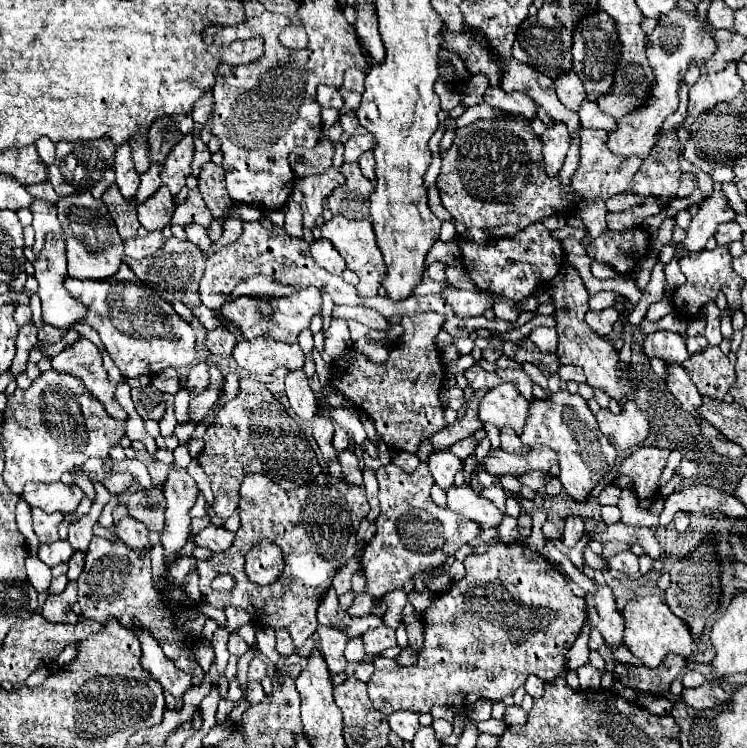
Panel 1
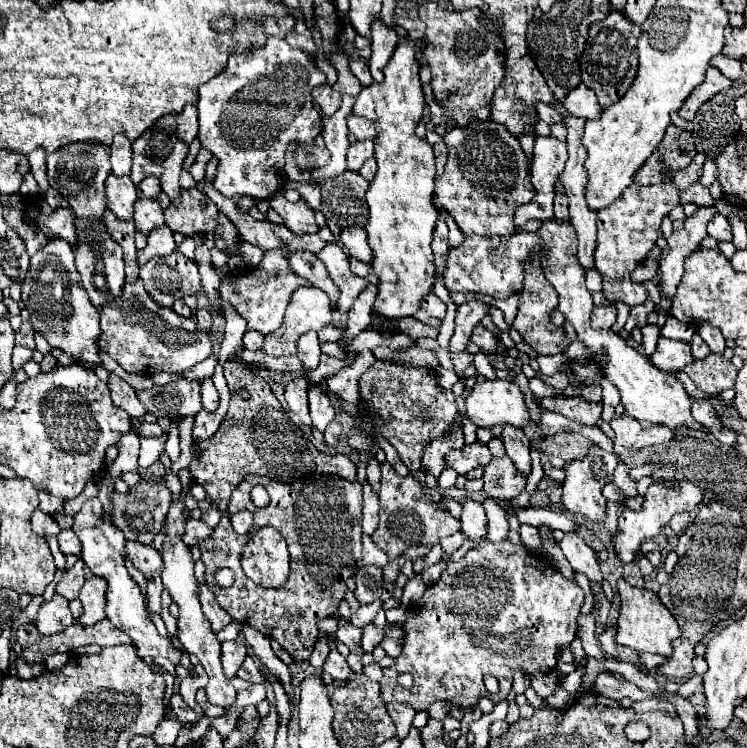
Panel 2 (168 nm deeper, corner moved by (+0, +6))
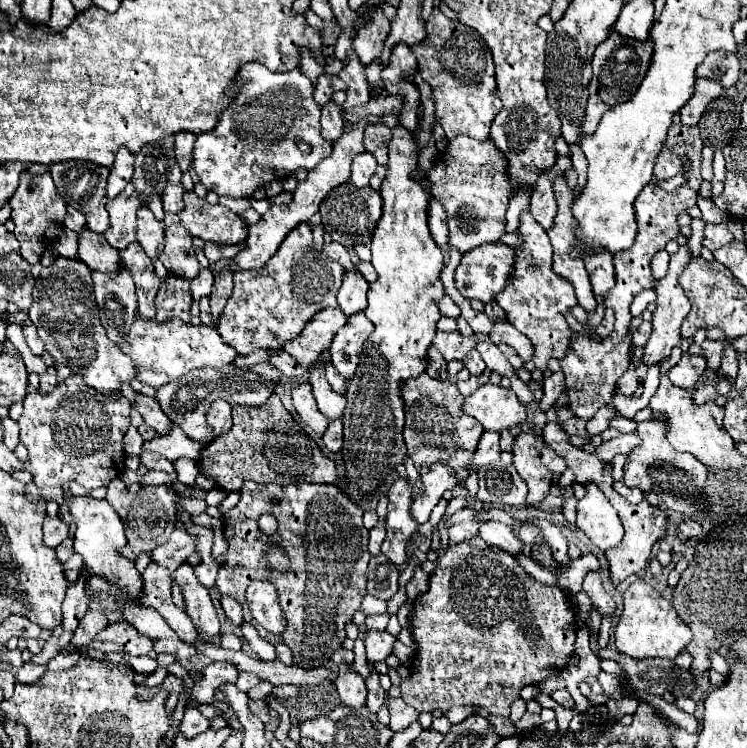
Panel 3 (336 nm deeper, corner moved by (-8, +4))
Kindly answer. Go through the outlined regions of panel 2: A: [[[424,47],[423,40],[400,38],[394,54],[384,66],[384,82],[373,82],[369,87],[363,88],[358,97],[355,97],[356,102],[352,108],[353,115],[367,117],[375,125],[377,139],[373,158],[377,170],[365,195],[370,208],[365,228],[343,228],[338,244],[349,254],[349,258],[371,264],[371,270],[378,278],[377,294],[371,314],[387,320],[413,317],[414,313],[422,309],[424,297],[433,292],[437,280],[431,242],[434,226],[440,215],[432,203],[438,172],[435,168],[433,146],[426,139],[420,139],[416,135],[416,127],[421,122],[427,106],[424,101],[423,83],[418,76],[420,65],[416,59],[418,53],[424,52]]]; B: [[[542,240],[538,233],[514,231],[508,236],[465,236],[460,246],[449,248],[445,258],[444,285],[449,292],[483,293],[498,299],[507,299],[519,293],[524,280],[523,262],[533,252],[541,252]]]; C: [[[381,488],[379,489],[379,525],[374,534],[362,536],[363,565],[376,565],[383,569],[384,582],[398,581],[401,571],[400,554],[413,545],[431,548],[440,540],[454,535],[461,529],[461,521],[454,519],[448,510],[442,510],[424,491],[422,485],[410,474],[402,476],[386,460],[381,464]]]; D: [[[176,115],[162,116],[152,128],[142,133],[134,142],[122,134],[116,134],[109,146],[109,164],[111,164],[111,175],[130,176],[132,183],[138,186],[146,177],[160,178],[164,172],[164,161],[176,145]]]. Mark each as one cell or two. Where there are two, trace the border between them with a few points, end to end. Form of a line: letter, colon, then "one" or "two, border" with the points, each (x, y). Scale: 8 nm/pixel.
A: two, border (365, 228), (367, 244), (371, 251), (371, 263)
B: one
C: two, border (371, 536), (371, 540), (388, 557), (388, 562), (383, 568)
D: two, border (132, 142), (131, 159), (129, 175)

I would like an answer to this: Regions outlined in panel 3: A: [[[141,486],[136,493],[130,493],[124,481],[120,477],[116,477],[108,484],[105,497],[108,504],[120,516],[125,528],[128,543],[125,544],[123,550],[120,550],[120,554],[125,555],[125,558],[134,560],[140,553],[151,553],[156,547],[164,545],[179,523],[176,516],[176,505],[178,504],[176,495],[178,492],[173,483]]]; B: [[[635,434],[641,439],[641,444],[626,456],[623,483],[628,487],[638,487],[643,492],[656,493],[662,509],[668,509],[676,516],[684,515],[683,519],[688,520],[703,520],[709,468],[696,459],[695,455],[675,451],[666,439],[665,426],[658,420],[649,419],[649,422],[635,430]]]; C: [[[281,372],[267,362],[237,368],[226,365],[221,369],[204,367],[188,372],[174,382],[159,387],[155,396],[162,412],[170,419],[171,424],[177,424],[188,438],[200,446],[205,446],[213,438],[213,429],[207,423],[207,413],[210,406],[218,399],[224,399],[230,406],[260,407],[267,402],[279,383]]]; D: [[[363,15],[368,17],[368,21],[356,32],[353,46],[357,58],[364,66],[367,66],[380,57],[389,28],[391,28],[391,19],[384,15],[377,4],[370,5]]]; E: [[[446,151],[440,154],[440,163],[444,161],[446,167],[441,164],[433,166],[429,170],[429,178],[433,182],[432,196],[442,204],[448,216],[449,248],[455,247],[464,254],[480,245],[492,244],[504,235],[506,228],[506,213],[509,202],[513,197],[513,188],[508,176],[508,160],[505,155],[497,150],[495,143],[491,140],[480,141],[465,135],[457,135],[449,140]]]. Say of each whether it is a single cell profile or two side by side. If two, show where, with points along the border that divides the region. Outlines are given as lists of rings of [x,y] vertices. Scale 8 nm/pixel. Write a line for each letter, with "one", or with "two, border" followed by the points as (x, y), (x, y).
A: one
B: one
C: one
D: one
E: one

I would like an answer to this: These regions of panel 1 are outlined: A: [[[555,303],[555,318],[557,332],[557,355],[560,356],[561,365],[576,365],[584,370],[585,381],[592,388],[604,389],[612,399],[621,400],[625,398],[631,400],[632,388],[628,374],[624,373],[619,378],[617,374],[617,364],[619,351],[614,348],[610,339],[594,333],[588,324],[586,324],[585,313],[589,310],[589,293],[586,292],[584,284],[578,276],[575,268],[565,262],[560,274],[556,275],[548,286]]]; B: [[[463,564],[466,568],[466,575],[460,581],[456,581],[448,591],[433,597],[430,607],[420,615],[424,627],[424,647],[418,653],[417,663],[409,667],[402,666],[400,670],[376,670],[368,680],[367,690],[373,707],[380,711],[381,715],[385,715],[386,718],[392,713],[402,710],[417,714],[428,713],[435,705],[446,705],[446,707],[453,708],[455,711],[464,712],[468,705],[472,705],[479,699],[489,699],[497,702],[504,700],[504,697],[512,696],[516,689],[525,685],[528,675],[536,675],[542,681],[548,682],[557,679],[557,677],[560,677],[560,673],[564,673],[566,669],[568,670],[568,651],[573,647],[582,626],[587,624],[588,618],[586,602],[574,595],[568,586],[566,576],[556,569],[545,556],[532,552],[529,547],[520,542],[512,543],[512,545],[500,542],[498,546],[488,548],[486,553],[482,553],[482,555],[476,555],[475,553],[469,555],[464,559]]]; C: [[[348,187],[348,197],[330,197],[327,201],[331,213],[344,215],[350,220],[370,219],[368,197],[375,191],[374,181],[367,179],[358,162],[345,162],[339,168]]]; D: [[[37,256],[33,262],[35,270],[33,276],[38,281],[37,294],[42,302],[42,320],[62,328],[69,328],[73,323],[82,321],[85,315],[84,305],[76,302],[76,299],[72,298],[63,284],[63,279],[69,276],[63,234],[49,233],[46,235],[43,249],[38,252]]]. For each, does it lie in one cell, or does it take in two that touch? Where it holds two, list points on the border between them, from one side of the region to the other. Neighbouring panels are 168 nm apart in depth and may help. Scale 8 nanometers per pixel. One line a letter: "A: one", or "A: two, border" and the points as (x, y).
A: one
B: one
C: one
D: one

